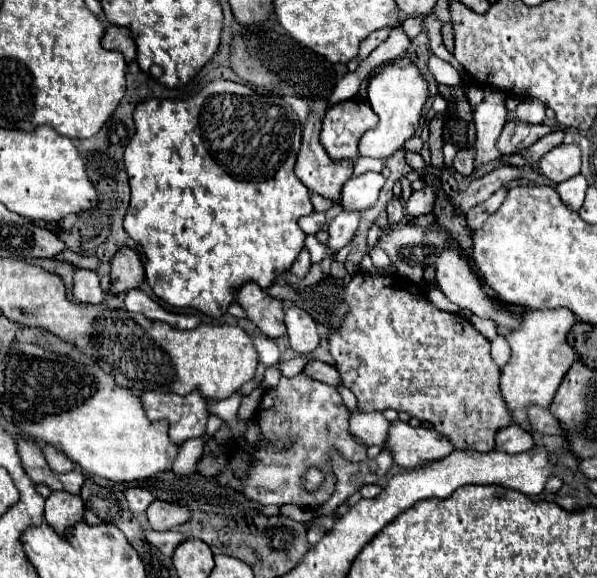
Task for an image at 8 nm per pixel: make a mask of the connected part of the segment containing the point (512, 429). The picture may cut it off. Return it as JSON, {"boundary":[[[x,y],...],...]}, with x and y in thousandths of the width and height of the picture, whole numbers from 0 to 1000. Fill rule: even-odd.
{"boundary":[[[853,735],[836,742],[832,756],[829,756],[829,777],[843,780],[843,784],[876,784],[886,780],[893,773],[893,756],[886,746],[873,742],[869,735]]]}

